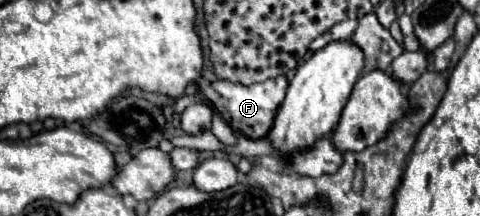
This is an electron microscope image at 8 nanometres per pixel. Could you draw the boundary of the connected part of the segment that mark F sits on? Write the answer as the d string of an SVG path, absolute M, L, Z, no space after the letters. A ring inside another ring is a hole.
M277 76L259 84L243 86L243 84L233 84L227 80L217 80L205 88L199 90L205 98L209 98L215 104L215 110L225 118L225 122L237 130L243 132L247 138L263 138L269 132L269 126L273 126L273 118L277 114L277 108L281 106L287 90L287 78Z

